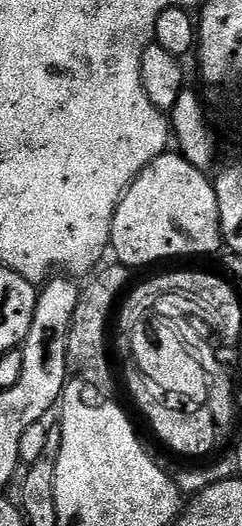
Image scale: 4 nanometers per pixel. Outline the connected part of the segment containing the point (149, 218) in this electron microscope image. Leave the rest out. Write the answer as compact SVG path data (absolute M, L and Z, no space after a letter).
M165 152L159 154L152 163L132 181L131 186L124 193L124 198L118 204L114 212L112 221L112 241L110 243L111 253L116 253L115 261L121 266L135 268L135 266L148 266L151 262L156 262L159 258L184 258L187 254L216 254L222 250L222 239L220 236L220 213L218 212L218 196L213 179L205 171L190 164L184 159L184 155L179 152Z

